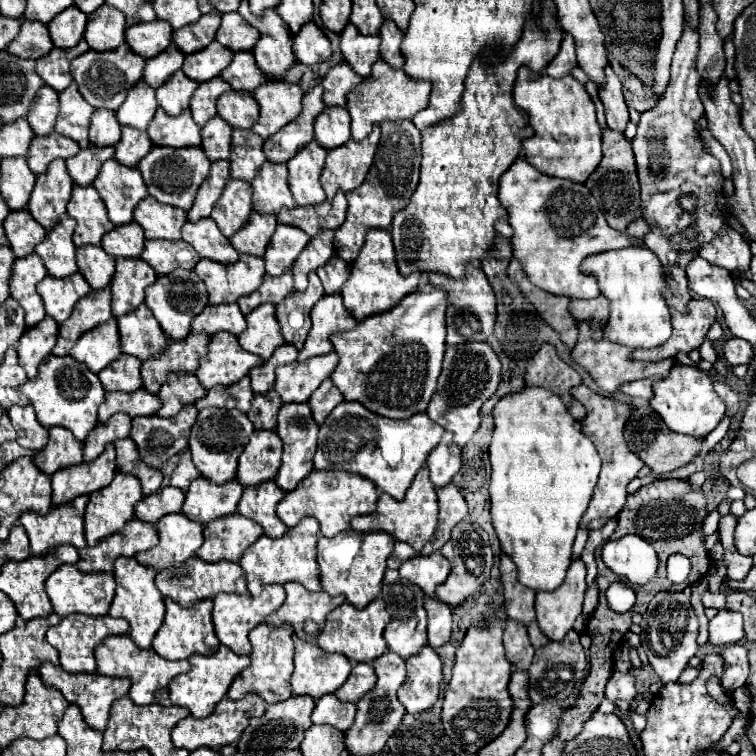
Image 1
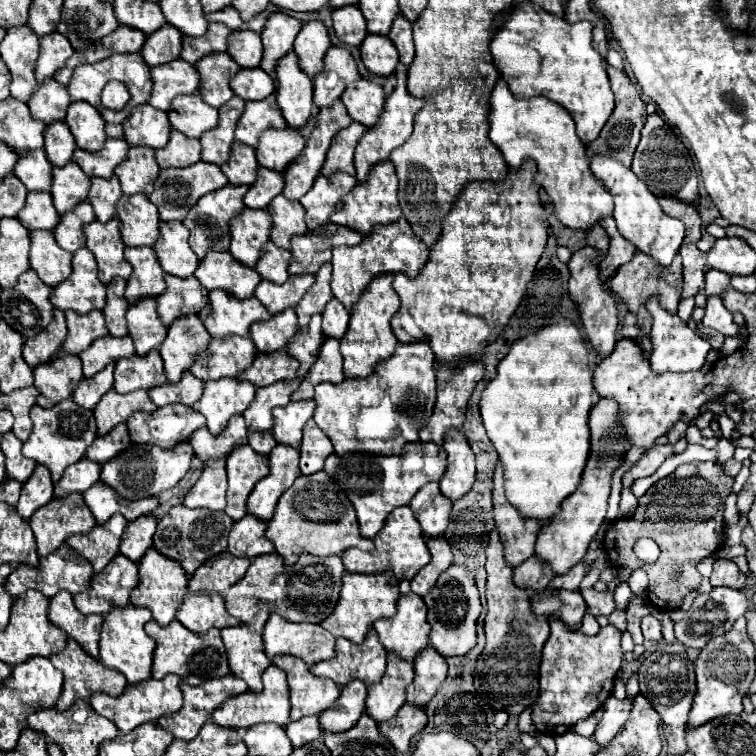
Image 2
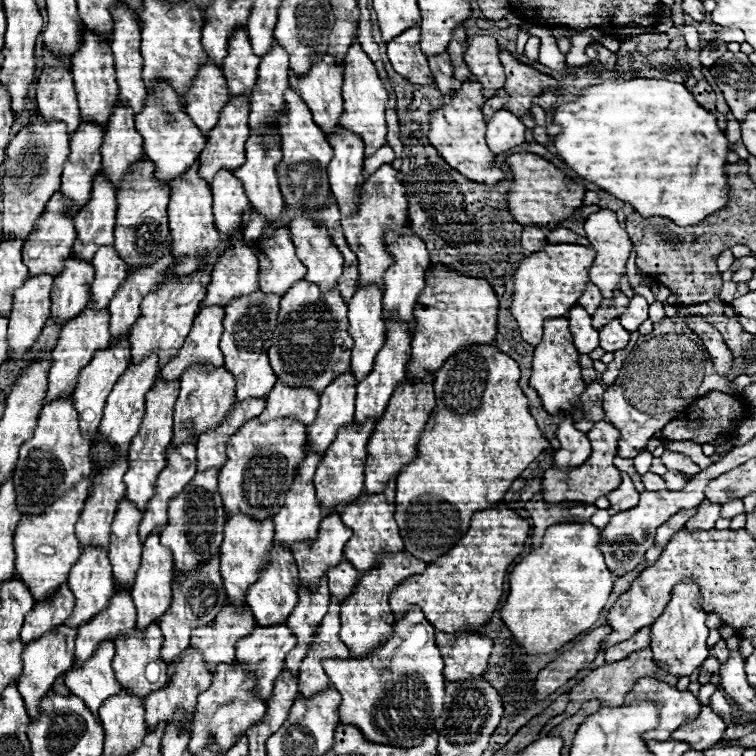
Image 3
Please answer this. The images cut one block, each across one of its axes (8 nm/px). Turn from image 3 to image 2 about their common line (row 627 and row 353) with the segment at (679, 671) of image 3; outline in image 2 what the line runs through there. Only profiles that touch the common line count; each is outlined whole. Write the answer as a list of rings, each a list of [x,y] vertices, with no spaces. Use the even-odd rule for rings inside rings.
[[[652,296],[646,304],[648,312],[652,314],[652,354],[650,354],[650,366],[656,374],[662,372],[690,372],[690,370],[700,370],[700,366],[704,364],[706,352],[710,350],[710,342],[702,340],[694,334],[694,330],[690,330],[690,326],[686,322],[682,322],[678,318],[678,314],[670,314],[668,310],[664,310],[660,306],[660,300],[656,296]]]

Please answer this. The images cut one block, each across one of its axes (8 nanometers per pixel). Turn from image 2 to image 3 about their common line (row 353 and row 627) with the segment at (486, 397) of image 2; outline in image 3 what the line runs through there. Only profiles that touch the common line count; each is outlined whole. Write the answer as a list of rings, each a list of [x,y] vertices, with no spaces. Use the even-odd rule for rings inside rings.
[[[590,522],[554,524],[546,530],[542,546],[510,572],[510,594],[500,616],[530,656],[558,650],[598,620],[612,592],[612,572],[606,568],[598,544],[600,532]]]

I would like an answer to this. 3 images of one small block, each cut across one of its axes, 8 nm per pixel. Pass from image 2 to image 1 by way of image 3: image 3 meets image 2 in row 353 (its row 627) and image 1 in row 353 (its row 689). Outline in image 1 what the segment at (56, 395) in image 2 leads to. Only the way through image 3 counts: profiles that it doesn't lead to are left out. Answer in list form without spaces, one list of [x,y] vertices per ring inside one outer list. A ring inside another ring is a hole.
[[[46,316],[44,322],[28,328],[24,336],[16,344],[16,352],[20,356],[20,366],[28,372],[30,378],[38,376],[38,366],[44,362],[56,344],[58,338],[58,324]]]

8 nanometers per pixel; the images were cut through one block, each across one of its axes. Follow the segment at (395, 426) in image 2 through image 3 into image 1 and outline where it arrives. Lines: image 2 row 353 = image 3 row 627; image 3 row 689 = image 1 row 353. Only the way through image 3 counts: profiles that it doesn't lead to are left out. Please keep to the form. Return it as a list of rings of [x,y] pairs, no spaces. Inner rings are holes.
[[[424,284],[392,310],[374,314],[348,332],[332,334],[338,366],[330,378],[344,400],[360,402],[370,412],[392,420],[406,420],[426,412],[428,400],[436,392],[446,350],[446,308],[446,292]]]

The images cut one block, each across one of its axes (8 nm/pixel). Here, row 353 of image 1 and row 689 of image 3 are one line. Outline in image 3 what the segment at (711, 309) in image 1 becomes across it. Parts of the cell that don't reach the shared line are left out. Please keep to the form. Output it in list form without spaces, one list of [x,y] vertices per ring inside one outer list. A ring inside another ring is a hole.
[[[640,678],[632,688],[630,696],[626,696],[626,704],[636,696],[654,698],[660,704],[660,724],[644,734],[644,740],[668,740],[676,728],[682,724],[694,722],[702,704],[690,690],[678,690],[676,686],[668,686],[656,678]]]

